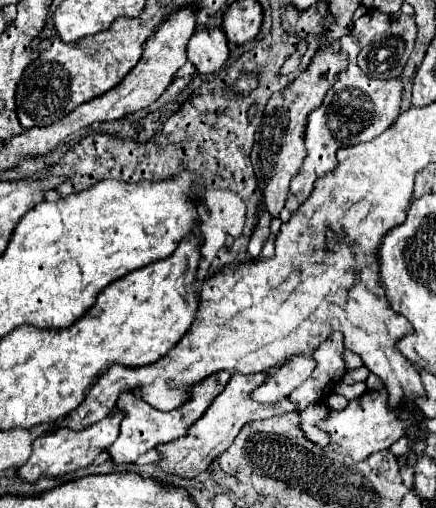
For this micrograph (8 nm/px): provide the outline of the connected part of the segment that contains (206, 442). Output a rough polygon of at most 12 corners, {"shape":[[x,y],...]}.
{"shape":[[233,373],[187,437],[155,447],[157,467],[195,477],[251,419],[299,411],[251,401],[265,373]]}

